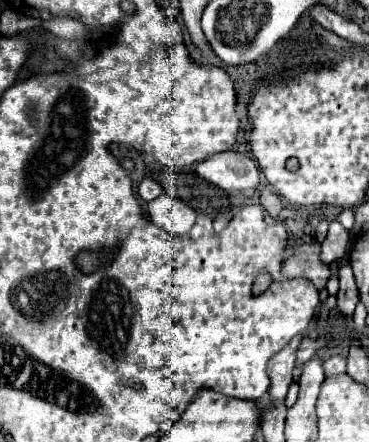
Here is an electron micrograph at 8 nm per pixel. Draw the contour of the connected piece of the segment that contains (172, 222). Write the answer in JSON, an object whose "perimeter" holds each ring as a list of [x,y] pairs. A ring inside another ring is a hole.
{"perimeter":[[[162,194],[160,198],[152,200],[148,204],[148,212],[154,224],[174,234],[186,234],[196,222],[196,212],[180,198],[174,198],[170,194]]]}

